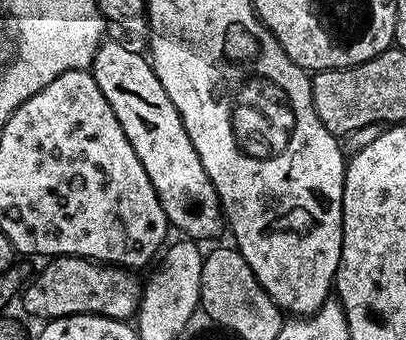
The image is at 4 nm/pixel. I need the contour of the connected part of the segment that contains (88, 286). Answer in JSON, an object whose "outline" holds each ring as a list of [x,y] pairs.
{"outline":[[[59,255],[47,263],[50,264],[31,278],[20,296],[20,303],[26,306],[27,313],[39,315],[39,320],[69,315],[103,315],[129,320],[137,312],[140,283],[134,280],[133,270],[95,263],[93,259],[81,259],[75,255]]]}

